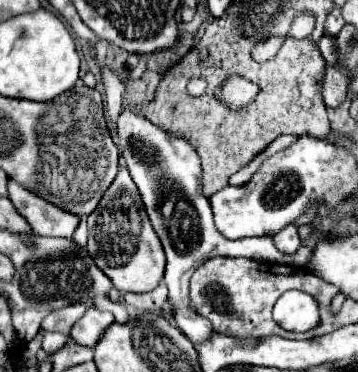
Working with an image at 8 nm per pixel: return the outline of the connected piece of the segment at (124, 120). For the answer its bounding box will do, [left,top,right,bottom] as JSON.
[117,109,313,341]

